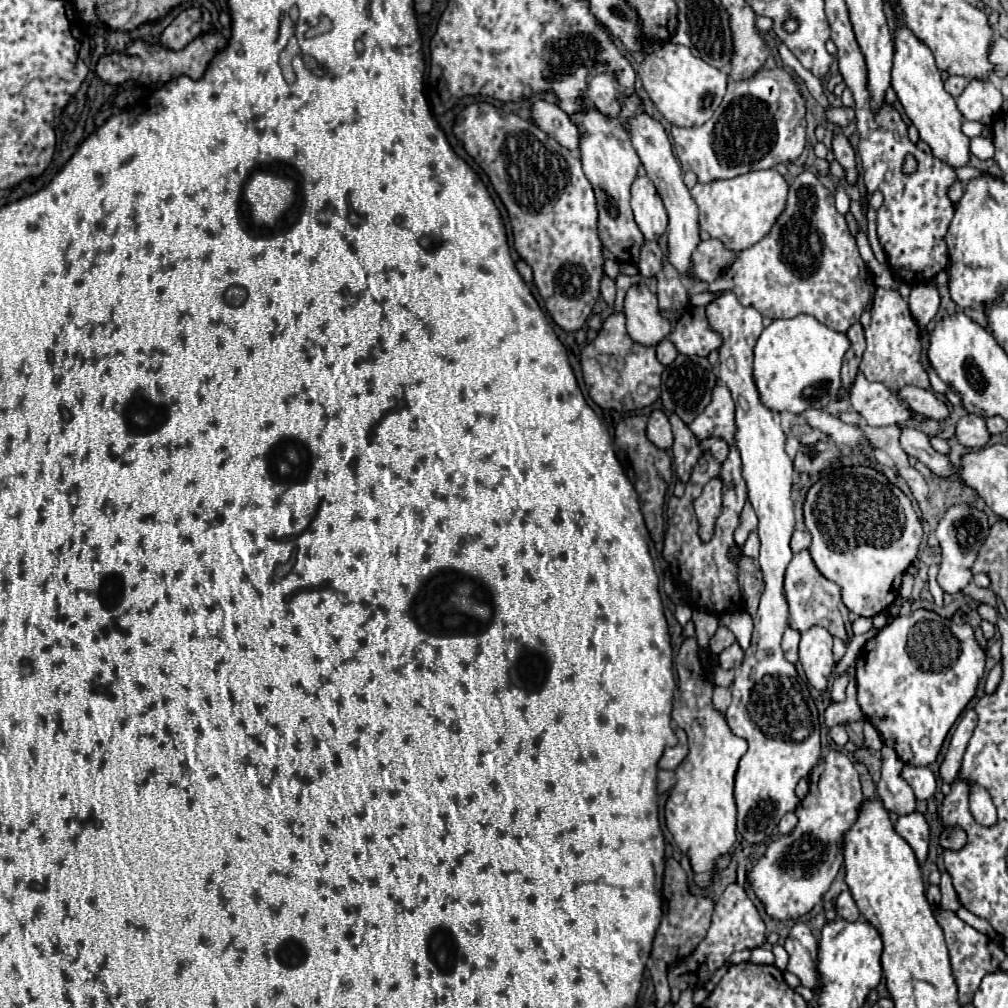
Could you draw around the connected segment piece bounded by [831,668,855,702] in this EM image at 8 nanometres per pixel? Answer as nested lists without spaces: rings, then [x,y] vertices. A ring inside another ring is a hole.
[[[849,668],[843,676],[837,676],[833,680],[833,686],[831,686],[831,698],[835,702],[843,702],[845,700],[845,688],[847,688],[847,682],[855,676],[855,668]]]

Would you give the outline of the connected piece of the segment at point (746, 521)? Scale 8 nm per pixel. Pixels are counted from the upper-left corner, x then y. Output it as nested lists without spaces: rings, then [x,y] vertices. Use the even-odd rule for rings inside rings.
[[[745,504],[743,510],[741,510],[739,526],[737,526],[737,530],[735,530],[735,542],[737,542],[739,546],[743,546],[745,540],[747,540],[747,536],[749,536],[753,530],[757,530],[757,526],[758,517],[755,516],[753,506],[751,506],[751,504]]]

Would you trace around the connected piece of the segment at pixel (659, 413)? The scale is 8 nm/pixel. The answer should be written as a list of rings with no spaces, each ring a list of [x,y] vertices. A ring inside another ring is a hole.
[[[653,410],[647,422],[647,438],[663,450],[669,450],[673,444],[673,434],[671,434],[671,424],[667,420],[667,414],[663,410]]]

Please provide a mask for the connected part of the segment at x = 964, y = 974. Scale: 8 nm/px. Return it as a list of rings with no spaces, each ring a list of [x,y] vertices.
[[[935,908],[935,918],[939,922],[939,926],[945,932],[945,940],[947,940],[947,948],[949,948],[949,958],[951,958],[951,968],[953,968],[953,976],[959,988],[959,1004],[971,1004],[973,1002],[973,994],[981,984],[981,978],[987,972],[993,972],[995,968],[999,968],[1001,960],[1005,960],[1005,952],[999,944],[991,942],[985,934],[977,932],[975,928],[971,928],[969,924],[965,924],[963,920],[957,918],[955,912],[951,910],[941,910]]]

